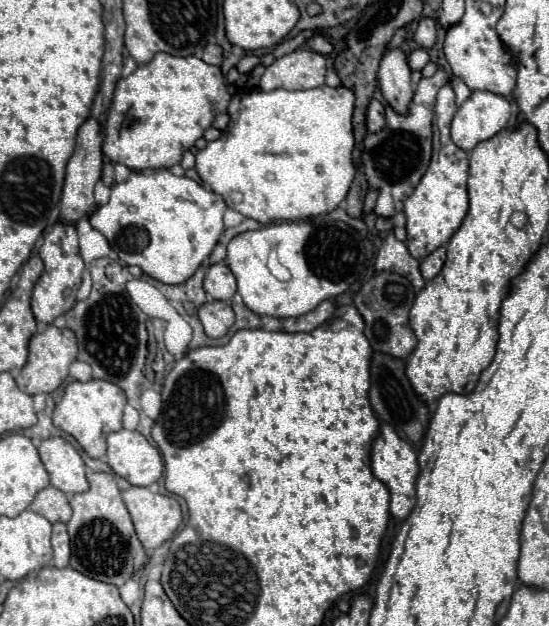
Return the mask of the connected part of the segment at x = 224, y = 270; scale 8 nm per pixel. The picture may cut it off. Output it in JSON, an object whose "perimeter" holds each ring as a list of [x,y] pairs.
{"perimeter":[[[217,263],[209,267],[203,287],[213,299],[229,301],[237,291],[237,281],[225,263]]]}

